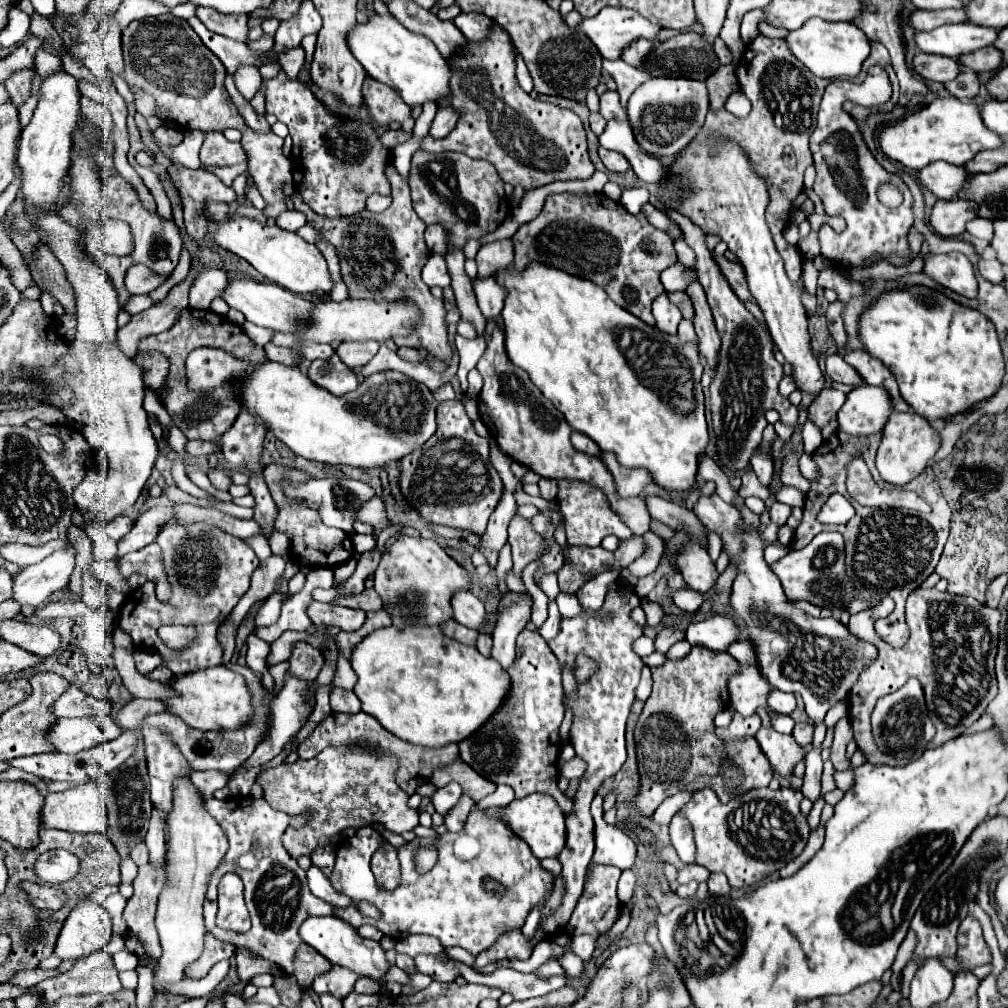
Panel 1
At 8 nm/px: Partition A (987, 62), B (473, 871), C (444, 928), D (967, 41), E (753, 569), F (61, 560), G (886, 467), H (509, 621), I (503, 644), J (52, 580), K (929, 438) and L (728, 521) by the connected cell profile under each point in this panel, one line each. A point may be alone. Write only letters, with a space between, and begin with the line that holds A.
A
B C
D
E L
F J
G K
H I

